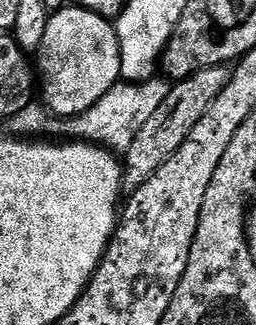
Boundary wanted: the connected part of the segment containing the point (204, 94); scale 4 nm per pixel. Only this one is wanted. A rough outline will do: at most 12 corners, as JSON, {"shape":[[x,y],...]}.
{"shape":[[225,65],[171,88],[124,151],[127,194],[148,183],[230,82]]}

